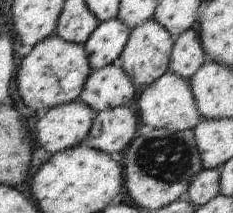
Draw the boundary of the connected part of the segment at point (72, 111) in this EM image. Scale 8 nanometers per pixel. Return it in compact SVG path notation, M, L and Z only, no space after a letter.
M79 100L53 107L35 123L37 143L52 154L76 147L89 135L96 116Z

